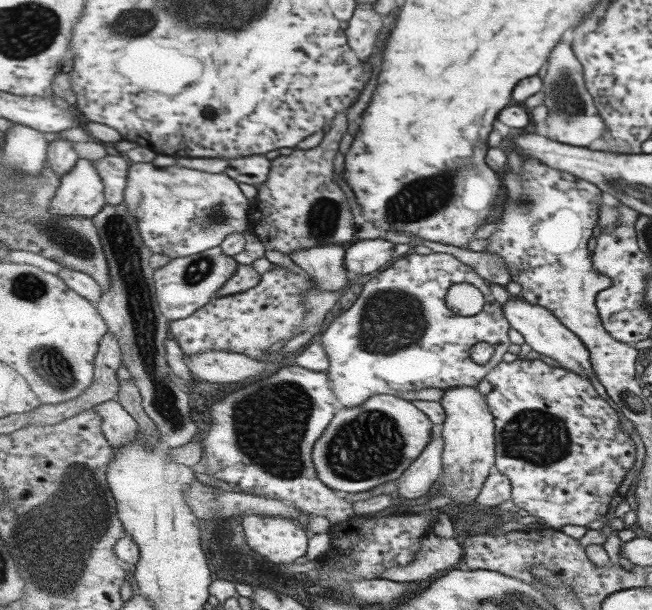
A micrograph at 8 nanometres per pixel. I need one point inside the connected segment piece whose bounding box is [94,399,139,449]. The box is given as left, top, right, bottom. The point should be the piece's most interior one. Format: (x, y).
(120, 427)

